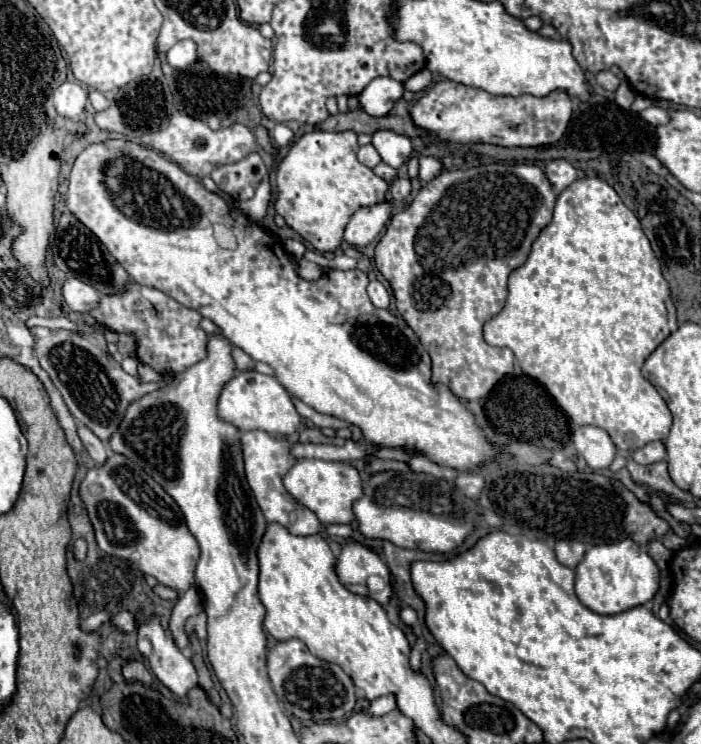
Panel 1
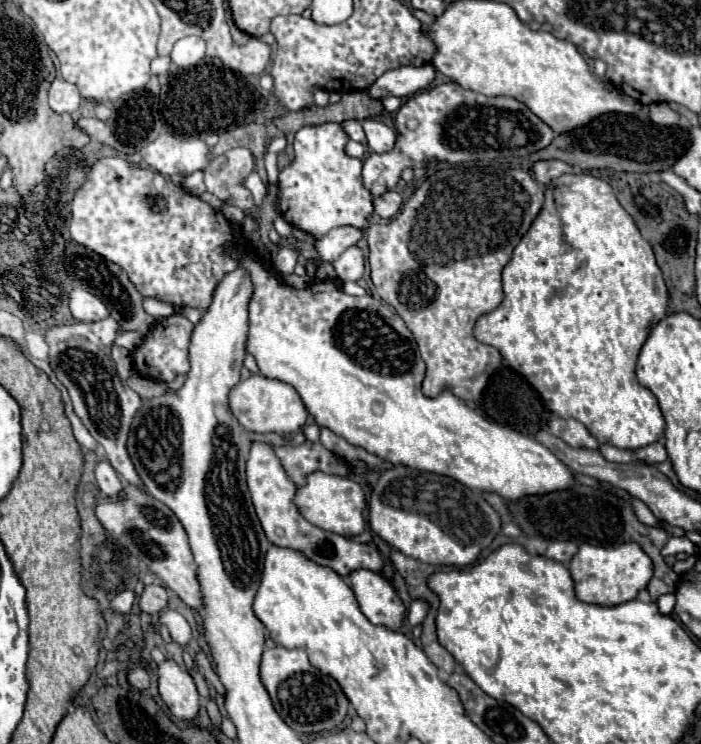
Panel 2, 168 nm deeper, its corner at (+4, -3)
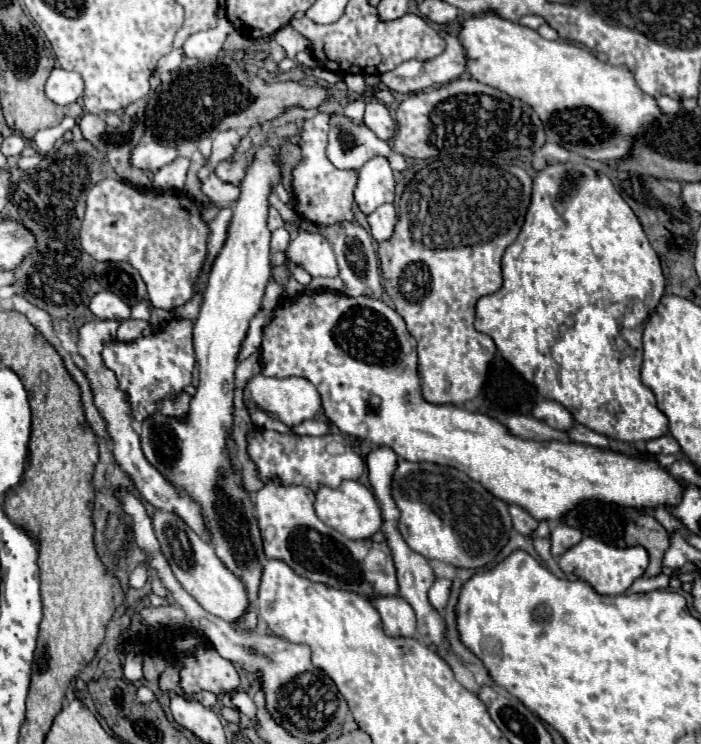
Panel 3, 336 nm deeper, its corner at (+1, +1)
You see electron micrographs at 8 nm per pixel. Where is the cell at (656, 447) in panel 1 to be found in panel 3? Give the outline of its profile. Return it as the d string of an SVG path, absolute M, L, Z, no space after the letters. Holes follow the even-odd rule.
M666 434L666 436L660 436L660 438L646 442L646 450L650 454L678 454L680 444L670 434Z

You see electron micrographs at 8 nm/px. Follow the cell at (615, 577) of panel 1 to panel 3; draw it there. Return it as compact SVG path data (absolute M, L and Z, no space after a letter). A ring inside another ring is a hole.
M586 536L582 542L568 548L560 556L560 568L564 572L572 572L572 574L580 576L582 580L586 580L598 594L624 594L630 588L630 584L644 574L646 566L648 566L648 554L644 548L640 548L640 546L616 548L616 546L608 546L600 540L596 540L592 536Z

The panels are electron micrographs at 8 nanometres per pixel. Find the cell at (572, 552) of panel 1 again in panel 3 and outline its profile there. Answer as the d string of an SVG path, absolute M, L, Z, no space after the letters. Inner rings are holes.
M558 524L550 536L552 554L560 556L562 552L566 552L570 546L578 544L580 540L582 540L582 532L578 528L568 528L568 524Z

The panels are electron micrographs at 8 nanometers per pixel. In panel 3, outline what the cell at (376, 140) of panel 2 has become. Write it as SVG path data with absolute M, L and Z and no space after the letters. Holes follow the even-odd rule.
M370 100L366 102L366 112L364 112L364 124L376 132L378 138L382 140L390 140L394 136L394 130L396 130L396 122L394 118L390 116L388 108L378 102L378 100Z

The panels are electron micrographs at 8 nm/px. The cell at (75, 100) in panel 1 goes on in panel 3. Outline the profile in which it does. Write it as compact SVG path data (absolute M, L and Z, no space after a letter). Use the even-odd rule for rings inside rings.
M56 66L46 80L46 96L56 104L72 104L82 96L84 80L78 72L68 72Z

